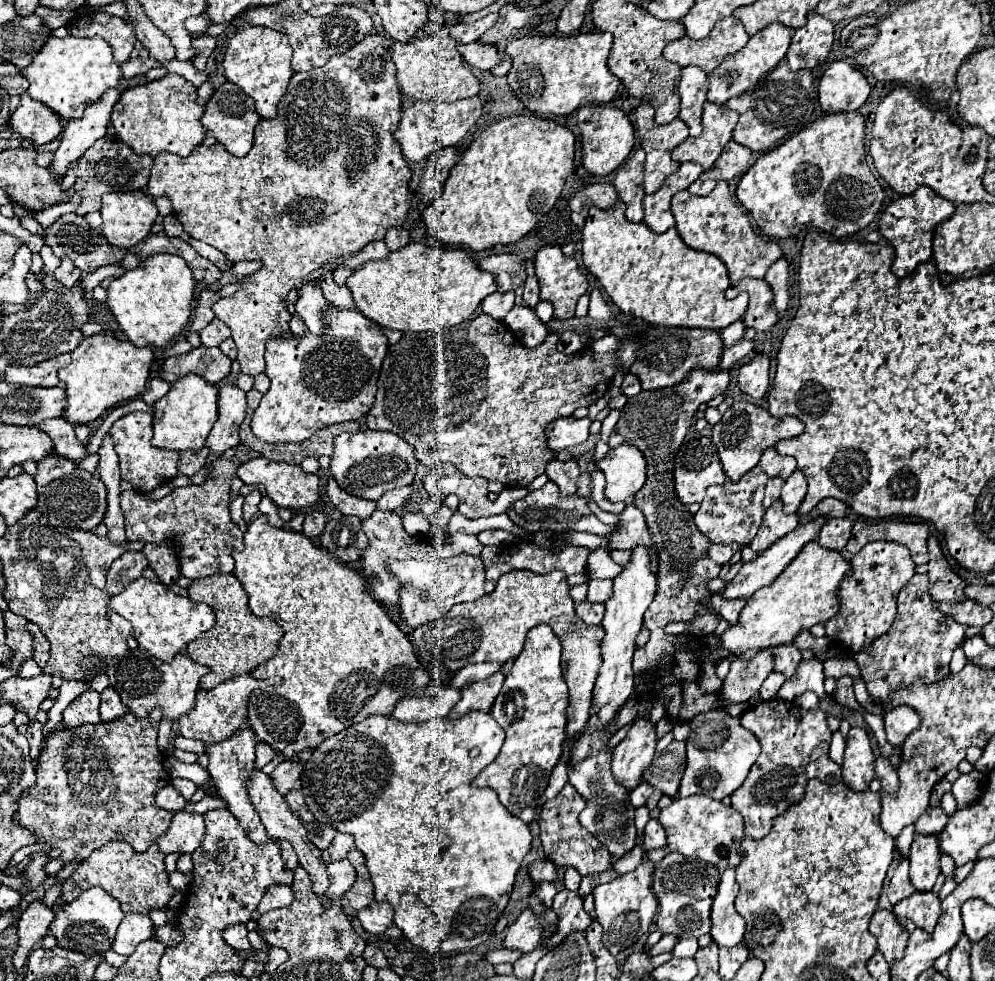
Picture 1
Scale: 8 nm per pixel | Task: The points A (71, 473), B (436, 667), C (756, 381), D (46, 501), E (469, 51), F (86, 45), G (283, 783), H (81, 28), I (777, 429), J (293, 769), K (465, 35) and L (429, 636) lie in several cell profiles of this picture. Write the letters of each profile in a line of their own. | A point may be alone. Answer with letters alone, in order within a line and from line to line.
A D
B L
C
E
F
G J
H
I
K

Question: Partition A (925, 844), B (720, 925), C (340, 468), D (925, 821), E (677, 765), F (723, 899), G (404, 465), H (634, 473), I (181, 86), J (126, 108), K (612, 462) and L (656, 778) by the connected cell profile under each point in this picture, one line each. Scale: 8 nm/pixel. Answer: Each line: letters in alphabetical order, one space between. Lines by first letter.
A
B F
C G
D
E L
H K
I J

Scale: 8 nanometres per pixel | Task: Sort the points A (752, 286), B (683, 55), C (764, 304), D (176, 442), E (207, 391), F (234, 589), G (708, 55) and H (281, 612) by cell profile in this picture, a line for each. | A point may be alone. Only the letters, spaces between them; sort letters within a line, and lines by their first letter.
A C
B G
D E
F
H

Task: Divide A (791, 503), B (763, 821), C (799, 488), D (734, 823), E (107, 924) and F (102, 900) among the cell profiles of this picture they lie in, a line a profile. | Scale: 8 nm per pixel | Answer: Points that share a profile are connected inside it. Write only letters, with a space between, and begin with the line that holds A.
A C
B
D
E F

